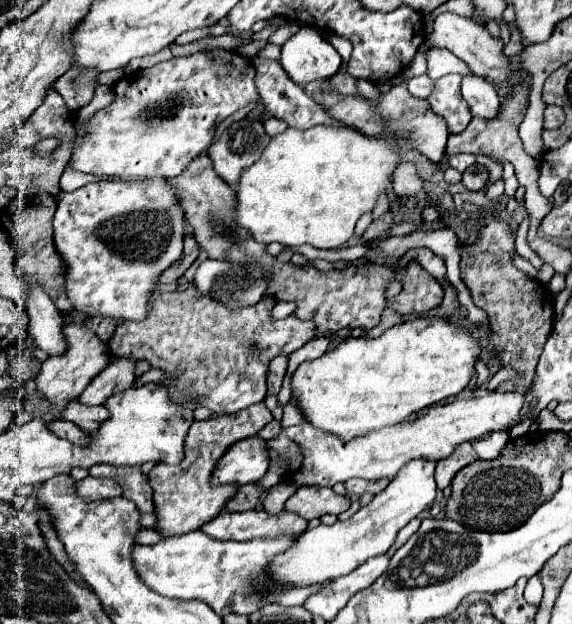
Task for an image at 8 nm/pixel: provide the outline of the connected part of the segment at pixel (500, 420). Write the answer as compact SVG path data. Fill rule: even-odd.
M493 391L483 397L457 399L447 405L431 407L427 415L415 421L401 423L397 427L385 427L385 431L373 431L369 435L351 441L343 441L333 433L313 427L311 423L301 423L283 429L275 439L267 441L267 447L271 461L275 461L281 455L289 457L287 461L289 477L297 485L331 487L333 481L343 483L351 477L361 477L371 481L393 479L413 459L439 461L449 457L451 451L465 441L477 441L495 431L509 431L511 425L519 421L523 403L525 403L525 393L521 391L505 391L505 393Z

